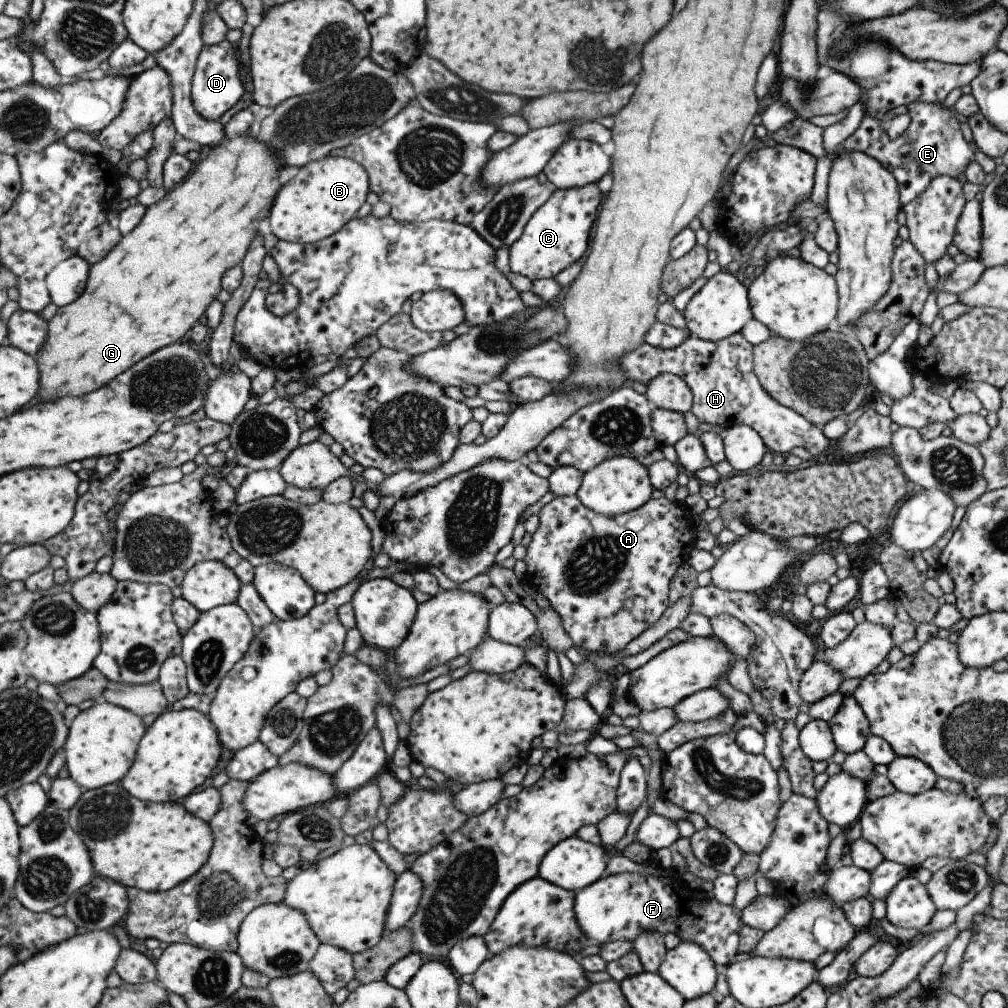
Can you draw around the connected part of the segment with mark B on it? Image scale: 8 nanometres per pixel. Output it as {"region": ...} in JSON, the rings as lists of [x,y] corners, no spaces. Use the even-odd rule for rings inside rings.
{"region":[[[331,154],[310,162],[278,192],[268,216],[270,230],[281,241],[318,243],[353,220],[370,191],[370,175],[359,161]]]}

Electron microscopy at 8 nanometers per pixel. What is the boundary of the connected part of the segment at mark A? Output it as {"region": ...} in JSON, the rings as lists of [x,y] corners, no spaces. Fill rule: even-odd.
{"region":[[[569,495],[555,497],[539,510],[538,526],[532,532],[531,540],[526,546],[526,553],[522,560],[526,566],[527,579],[535,586],[539,594],[547,600],[549,607],[559,615],[563,630],[573,641],[573,646],[579,651],[587,655],[596,656],[604,654],[611,656],[621,655],[629,643],[633,642],[634,638],[637,638],[641,633],[648,631],[670,605],[668,601],[669,581],[677,568],[687,562],[688,554],[694,546],[695,534],[697,532],[694,515],[681,505],[683,504],[676,501],[670,502],[664,497],[658,499],[650,498],[634,511],[616,515],[615,517],[606,517],[584,507],[576,495]]]}

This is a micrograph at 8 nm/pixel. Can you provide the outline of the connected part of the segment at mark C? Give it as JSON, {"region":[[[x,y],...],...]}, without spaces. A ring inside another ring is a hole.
{"region":[[[596,183],[554,189],[549,198],[529,217],[521,236],[508,246],[510,270],[529,280],[553,279],[564,268],[583,259],[602,199],[603,193],[599,191]]]}

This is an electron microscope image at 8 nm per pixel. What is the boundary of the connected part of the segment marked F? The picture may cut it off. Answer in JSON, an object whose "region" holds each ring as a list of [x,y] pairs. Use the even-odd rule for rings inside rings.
{"region":[[[654,865],[652,873],[621,872],[598,878],[593,884],[574,893],[573,912],[581,932],[594,944],[603,944],[611,941],[632,942],[639,934],[645,931],[655,931],[662,937],[665,934],[675,934],[680,941],[689,941],[698,944],[710,956],[716,966],[723,966],[723,970],[733,963],[738,952],[738,930],[743,926],[738,912],[731,905],[715,900],[713,896],[694,892],[688,887],[681,886],[673,878],[661,876],[661,868]]]}

